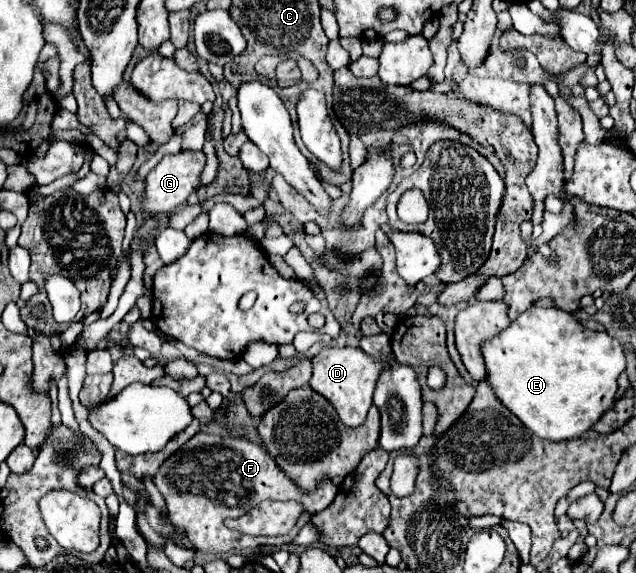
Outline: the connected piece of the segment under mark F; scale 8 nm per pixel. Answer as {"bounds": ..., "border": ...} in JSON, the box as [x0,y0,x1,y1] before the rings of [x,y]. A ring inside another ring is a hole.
{"bounds":[152,433,338,553],"border":[[[196,433],[190,441],[184,443],[172,457],[168,457],[158,473],[152,477],[154,485],[162,493],[170,519],[176,527],[184,529],[184,533],[196,543],[198,551],[202,553],[240,553],[244,549],[254,549],[262,545],[284,545],[298,535],[298,531],[308,523],[308,515],[322,511],[332,503],[338,489],[332,485],[330,479],[322,479],[314,491],[300,491],[296,483],[278,467],[274,457],[264,451],[260,445],[254,445],[246,439],[232,437],[232,435],[212,435],[212,433]],[[212,489],[216,499],[204,497],[204,491]],[[272,499],[272,501],[288,501],[294,499],[302,505],[306,505],[308,513],[304,513],[298,523],[296,531],[290,535],[280,537],[252,537],[242,535],[238,531],[226,531],[224,519],[226,517],[240,517],[248,509],[256,507],[260,501]]]}

